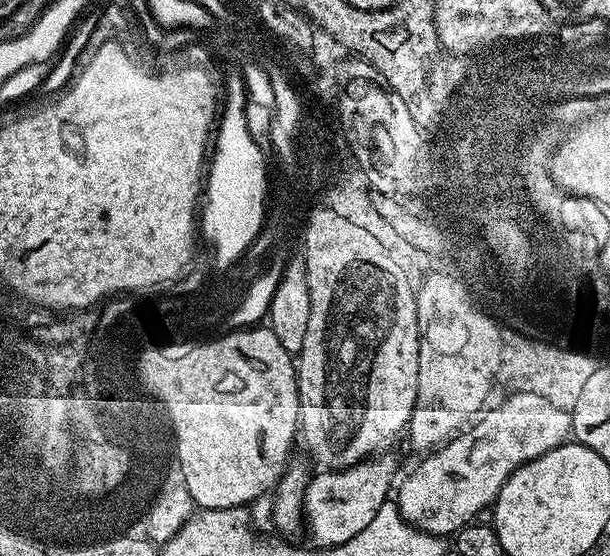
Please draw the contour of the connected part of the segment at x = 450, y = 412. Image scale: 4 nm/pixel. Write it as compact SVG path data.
M441 273L438 277L429 278L424 289L421 289L417 404L413 407L413 416L407 427L407 439L415 449L423 450L421 452L432 452L447 445L466 429L467 422L461 418L476 419L482 413L486 405L484 402L488 400L497 382L495 367L499 365L503 330L493 323L491 315L484 314L473 302L477 303L469 287L450 274Z

